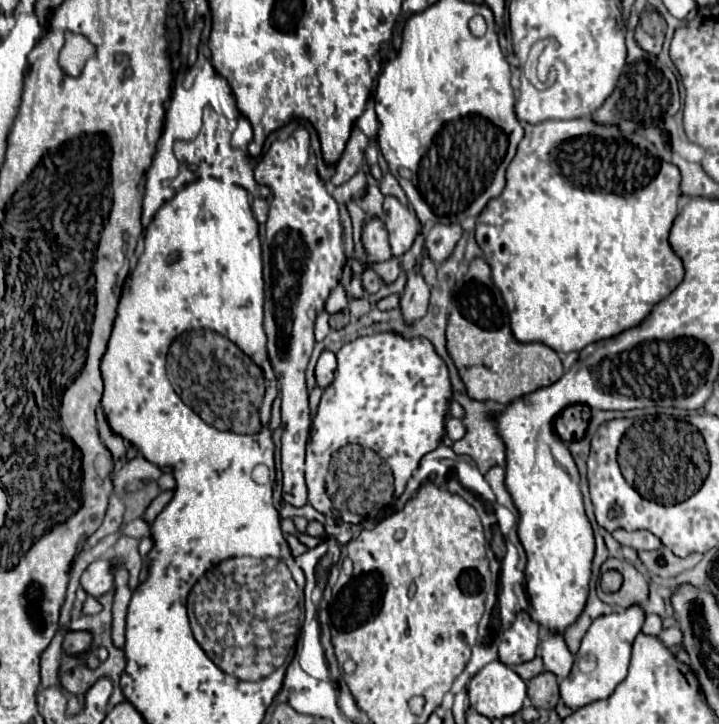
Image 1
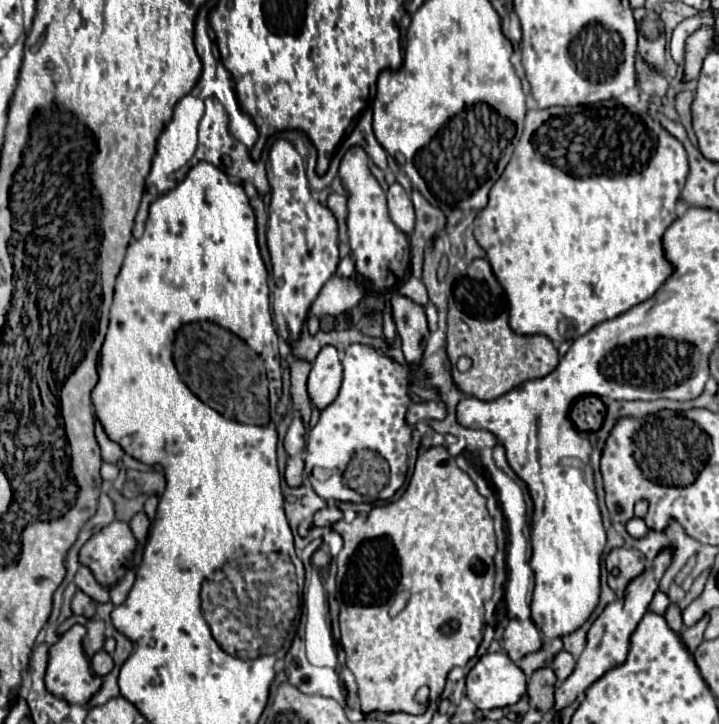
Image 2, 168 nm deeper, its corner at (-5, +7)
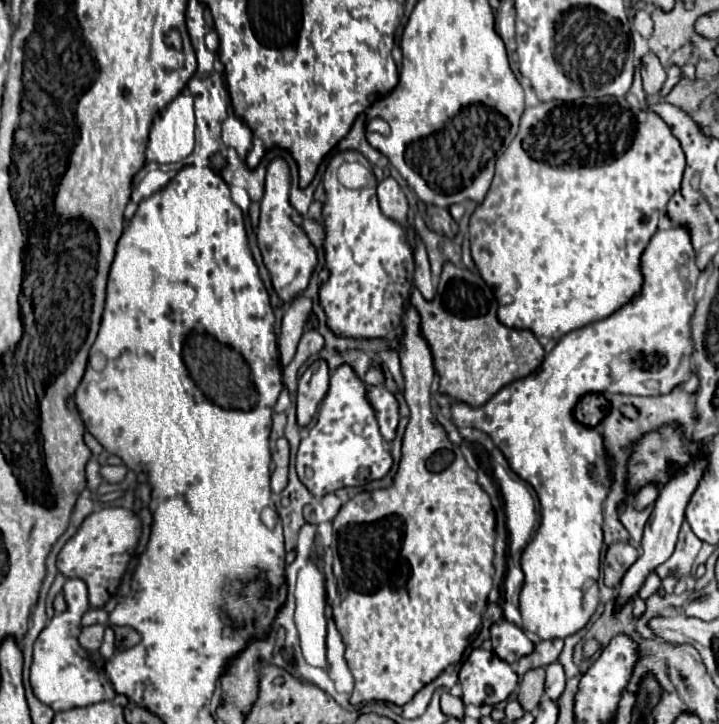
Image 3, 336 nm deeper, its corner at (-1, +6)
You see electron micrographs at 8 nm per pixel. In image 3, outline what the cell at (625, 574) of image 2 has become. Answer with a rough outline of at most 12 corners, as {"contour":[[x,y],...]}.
{"contour":[[613,543],[605,555],[605,585],[617,587],[637,561],[631,543]]}

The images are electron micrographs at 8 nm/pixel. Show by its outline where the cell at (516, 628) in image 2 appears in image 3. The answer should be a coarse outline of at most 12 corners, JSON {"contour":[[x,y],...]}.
{"contour":[[505,619],[491,625],[493,651],[509,665],[533,643]]}

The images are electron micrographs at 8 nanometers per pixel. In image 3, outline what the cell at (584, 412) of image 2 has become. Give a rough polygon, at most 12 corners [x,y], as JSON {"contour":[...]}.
{"contour":[[601,393],[581,397],[575,419],[595,427],[611,411]]}

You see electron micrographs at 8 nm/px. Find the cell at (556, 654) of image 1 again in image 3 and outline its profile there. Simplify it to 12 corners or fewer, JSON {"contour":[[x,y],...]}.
{"contour":[[559,661],[545,667],[545,693],[557,701],[565,687],[565,671]]}

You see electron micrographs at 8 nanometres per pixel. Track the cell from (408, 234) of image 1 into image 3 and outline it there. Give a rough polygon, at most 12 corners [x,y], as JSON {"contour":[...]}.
{"contour":[[393,177],[377,187],[379,207],[405,225],[409,211],[403,189]]}

